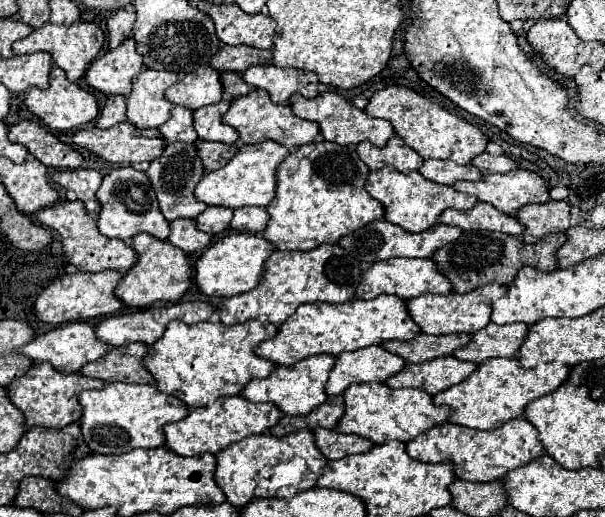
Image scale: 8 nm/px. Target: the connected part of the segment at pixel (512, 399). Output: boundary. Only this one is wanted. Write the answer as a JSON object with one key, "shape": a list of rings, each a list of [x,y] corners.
{"shape":[[[497,357],[483,361],[477,367],[477,371],[469,375],[469,379],[449,387],[443,393],[437,393],[433,399],[437,405],[449,405],[453,409],[449,421],[457,425],[471,429],[497,429],[509,419],[523,417],[525,407],[531,401],[559,389],[569,377],[569,373],[571,373],[571,365],[565,363],[549,363],[539,369],[523,369],[517,359]]]}

